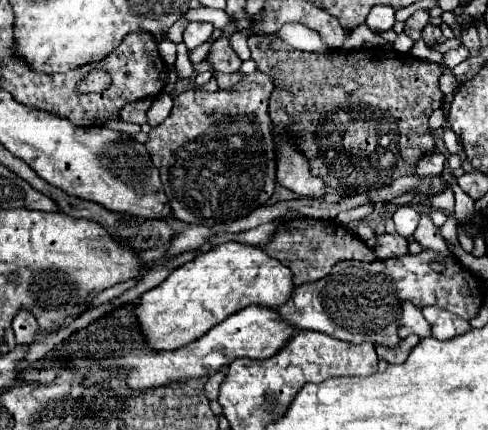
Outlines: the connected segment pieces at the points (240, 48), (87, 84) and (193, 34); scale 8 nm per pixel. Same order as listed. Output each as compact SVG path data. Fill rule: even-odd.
M237 31L237 33L233 33L233 35L229 37L229 41L233 43L233 49L235 49L235 53L239 53L239 59L241 59L241 61L247 61L247 59L249 59L247 37L249 37L247 31Z
M93 69L85 75L85 79L79 81L77 93L99 93L99 91L105 91L109 85L111 85L111 77L105 75L105 71Z
M189 23L183 31L183 42L187 45L187 49L195 49L203 45L211 37L213 29L215 27L211 23Z

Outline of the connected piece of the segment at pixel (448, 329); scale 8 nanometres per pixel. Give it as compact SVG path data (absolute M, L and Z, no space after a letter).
M423 307L423 315L431 325L431 337L435 337L439 341L453 339L471 329L471 325L465 319L457 317L451 311L439 309L439 307Z

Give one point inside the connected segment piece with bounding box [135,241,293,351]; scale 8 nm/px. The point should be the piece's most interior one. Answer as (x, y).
(205, 291)

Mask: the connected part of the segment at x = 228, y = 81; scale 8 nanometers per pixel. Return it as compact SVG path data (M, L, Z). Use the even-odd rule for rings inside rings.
M239 71L237 73L219 73L215 77L217 77L217 83L219 83L219 89L231 89L233 85L239 83L239 79L243 79L243 75Z

